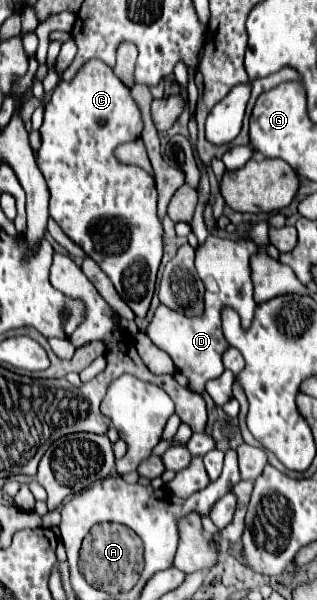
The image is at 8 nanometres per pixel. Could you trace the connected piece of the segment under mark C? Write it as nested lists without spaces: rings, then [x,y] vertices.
[[[87,61],[73,81],[57,85],[39,131],[43,145],[37,165],[51,191],[49,215],[69,231],[69,239],[85,243],[85,255],[105,271],[117,293],[143,319],[163,257],[163,223],[157,215],[153,177],[141,167],[121,165],[113,155],[117,145],[135,141],[143,133],[141,111],[131,89],[103,61]]]

